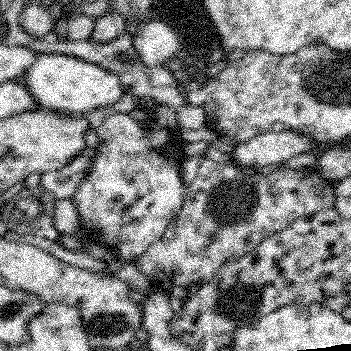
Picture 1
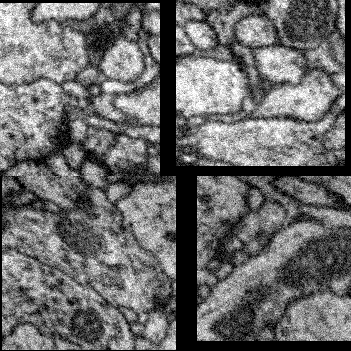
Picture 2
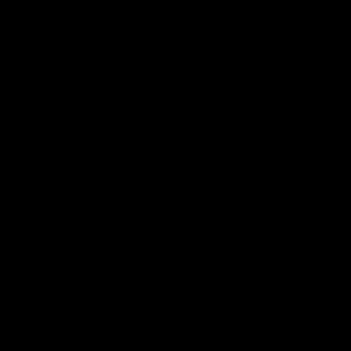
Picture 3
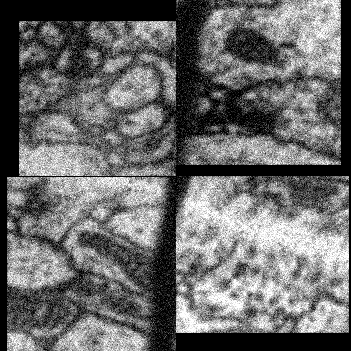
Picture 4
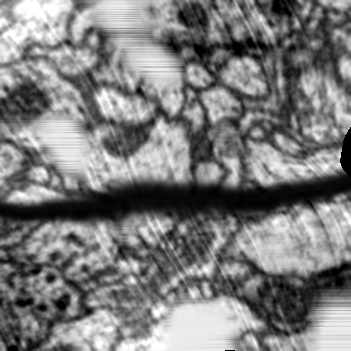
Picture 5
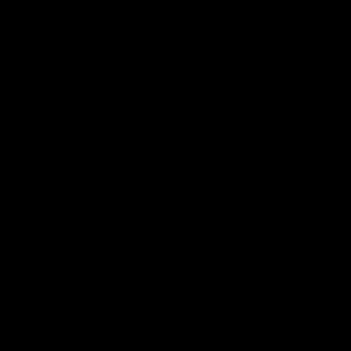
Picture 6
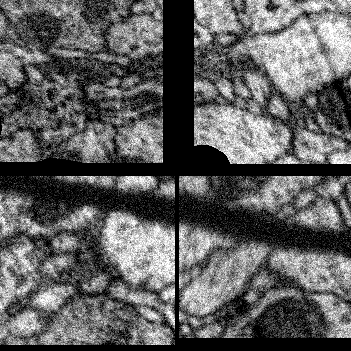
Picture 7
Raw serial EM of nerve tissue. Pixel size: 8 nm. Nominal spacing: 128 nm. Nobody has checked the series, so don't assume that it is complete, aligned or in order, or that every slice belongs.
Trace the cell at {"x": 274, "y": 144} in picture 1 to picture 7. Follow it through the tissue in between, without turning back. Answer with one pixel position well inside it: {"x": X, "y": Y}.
{"x": 214, "y": 9}

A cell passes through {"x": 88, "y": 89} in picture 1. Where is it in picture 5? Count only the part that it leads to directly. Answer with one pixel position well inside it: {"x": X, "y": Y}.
{"x": 114, "y": 167}

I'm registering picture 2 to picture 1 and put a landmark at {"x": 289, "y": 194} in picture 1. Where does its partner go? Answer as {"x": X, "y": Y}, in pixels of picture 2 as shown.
{"x": 25, "y": 227}

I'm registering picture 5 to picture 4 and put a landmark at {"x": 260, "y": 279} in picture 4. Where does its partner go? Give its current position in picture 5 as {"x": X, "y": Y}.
{"x": 36, "y": 301}

